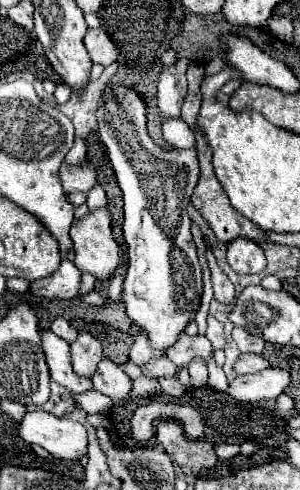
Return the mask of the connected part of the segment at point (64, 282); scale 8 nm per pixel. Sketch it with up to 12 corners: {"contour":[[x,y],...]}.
{"contour":[[62,260],[44,280],[34,280],[30,292],[44,298],[76,298],[82,272]]}

